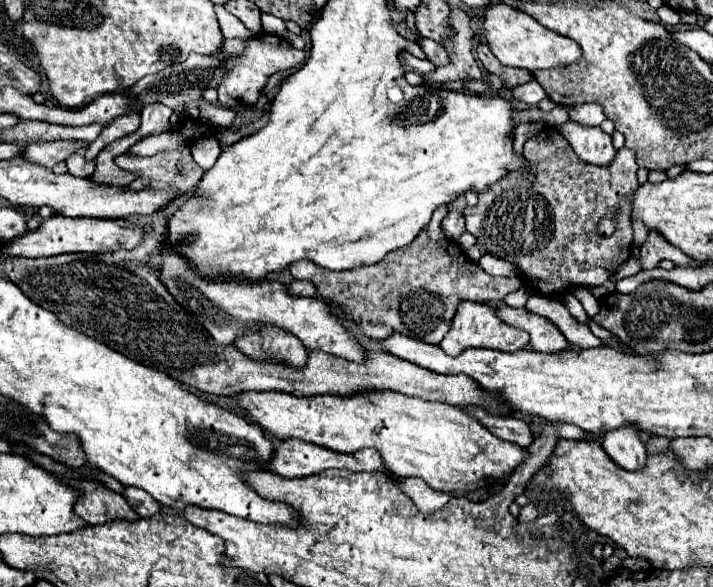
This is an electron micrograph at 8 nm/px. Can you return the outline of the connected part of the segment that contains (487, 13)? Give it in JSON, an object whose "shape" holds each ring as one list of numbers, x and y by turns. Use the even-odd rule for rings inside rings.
{"shape":[[492,3,484,9,484,39,490,51,506,67,520,67,534,71,534,69,552,69,558,65,570,65,580,59,580,47,572,39,540,25,526,13,520,13,504,3]]}

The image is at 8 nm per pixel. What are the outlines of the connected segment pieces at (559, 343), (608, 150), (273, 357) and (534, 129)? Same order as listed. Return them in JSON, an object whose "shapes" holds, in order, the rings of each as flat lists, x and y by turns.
{"shapes":[[[500,305,496,309,496,315,508,325,524,329,530,335,530,345,536,351,546,351,546,353,554,351,556,353,556,351,570,347,566,337,560,333,560,329,552,321,530,313,528,309,514,309,508,305]],[[568,119,566,123,556,125,554,129,572,145,572,149,582,161,606,165,616,155,616,149,612,147,612,137,606,135,600,127,586,127]],[[252,329,244,337,234,341,234,347,240,349,246,357,256,361,280,361,294,369,302,369,308,361,308,353,296,337,284,333,282,329]],[[543,121,538,122,522,122,515,128,515,140,513,141,513,148,517,154,522,154,522,147,524,143,534,135,537,135,545,129,546,126]]]}

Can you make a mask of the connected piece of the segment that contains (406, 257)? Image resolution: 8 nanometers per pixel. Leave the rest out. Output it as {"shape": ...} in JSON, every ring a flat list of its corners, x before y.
{"shape":[[436,207,430,223,418,233,416,241,390,251,376,265,352,271,330,271,312,261,290,265,294,279,312,281,318,297,342,309,352,325,372,339,384,339,388,333,400,333,424,343,440,343,450,329,450,321,460,301,502,301,508,293,522,287,518,277,492,277,478,263,464,257,458,243,444,237,442,219,448,207]]}

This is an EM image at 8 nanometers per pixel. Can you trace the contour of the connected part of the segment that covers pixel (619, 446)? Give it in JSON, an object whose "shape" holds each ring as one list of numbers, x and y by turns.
{"shape":[[616,429,604,435,602,449,608,457,626,471,636,471,646,465,646,449,636,429]]}

